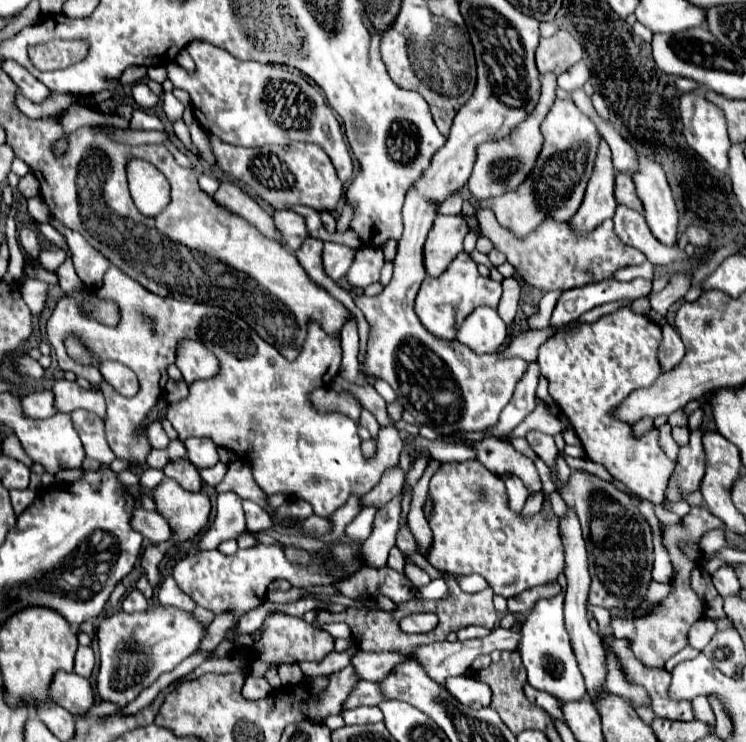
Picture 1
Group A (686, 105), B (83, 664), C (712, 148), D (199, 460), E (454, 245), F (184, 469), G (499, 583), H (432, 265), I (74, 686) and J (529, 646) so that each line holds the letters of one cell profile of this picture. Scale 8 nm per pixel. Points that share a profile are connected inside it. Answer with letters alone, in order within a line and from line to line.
A C
B
D
E H
F
G
I
J

